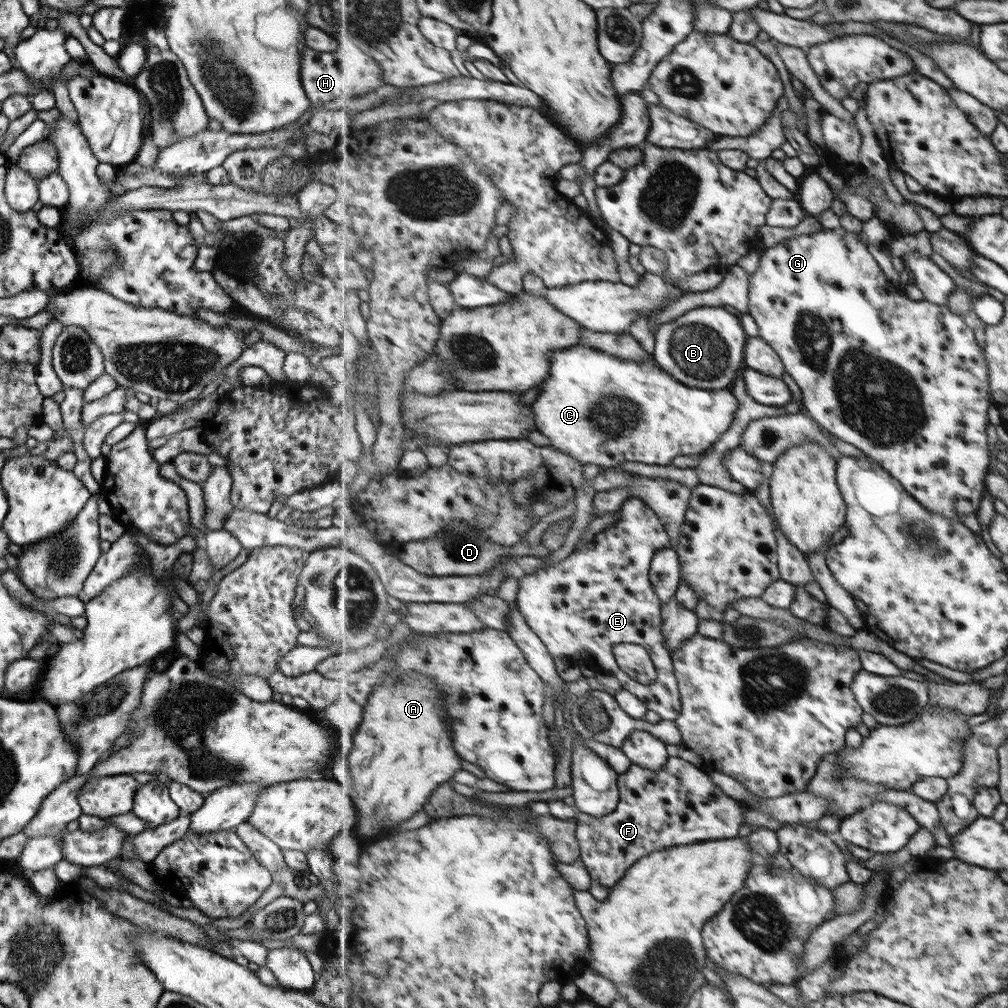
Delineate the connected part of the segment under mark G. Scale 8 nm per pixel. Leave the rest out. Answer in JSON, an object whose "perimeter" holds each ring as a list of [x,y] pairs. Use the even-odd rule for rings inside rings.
{"perimeter":[[[843,225],[836,229],[821,229],[812,234],[800,234],[777,243],[764,250],[759,257],[759,267],[750,274],[750,305],[752,316],[763,337],[782,358],[786,372],[794,379],[803,394],[803,405],[808,414],[835,437],[854,445],[873,461],[890,472],[925,508],[943,514],[957,523],[961,516],[977,514],[984,499],[985,476],[991,464],[989,456],[989,408],[993,396],[990,388],[990,366],[985,350],[981,350],[973,328],[969,328],[963,317],[955,314],[947,305],[938,305],[922,299],[911,300],[903,294],[893,292],[889,278],[867,250],[867,245],[858,233],[849,232]]]}

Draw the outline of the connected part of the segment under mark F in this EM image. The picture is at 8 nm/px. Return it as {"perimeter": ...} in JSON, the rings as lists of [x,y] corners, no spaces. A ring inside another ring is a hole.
{"perimeter":[[[671,756],[662,770],[651,770],[632,764],[631,768],[619,775],[620,802],[615,812],[605,816],[580,813],[578,820],[578,841],[585,863],[594,883],[614,887],[630,868],[644,856],[683,844],[697,844],[705,840],[732,839],[743,826],[743,814],[751,810],[739,800],[730,798],[711,782],[707,773],[687,760]]]}

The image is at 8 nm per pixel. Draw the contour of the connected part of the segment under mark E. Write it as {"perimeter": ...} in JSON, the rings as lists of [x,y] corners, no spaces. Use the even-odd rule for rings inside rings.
{"perimeter":[[[632,497],[629,500],[626,500],[626,503],[623,504],[623,506],[616,513],[618,519],[615,524],[612,524],[610,528],[596,534],[590,543],[585,545],[577,544],[576,548],[573,550],[573,553],[563,561],[552,563],[547,561],[548,556],[540,557],[545,566],[543,568],[538,568],[532,575],[527,575],[519,579],[519,590],[517,590],[516,604],[519,610],[526,616],[526,619],[532,626],[533,630],[548,646],[549,652],[553,655],[553,660],[557,660],[557,658],[563,658],[563,660],[568,660],[570,662],[574,660],[579,662],[579,665],[584,663],[588,667],[589,671],[592,669],[600,669],[603,672],[607,672],[620,681],[623,689],[635,693],[635,696],[638,696],[645,704],[647,704],[648,710],[654,710],[657,712],[657,714],[660,714],[662,720],[675,721],[679,718],[679,715],[682,712],[682,694],[679,688],[678,677],[675,676],[674,658],[672,656],[672,652],[666,647],[666,640],[664,639],[662,633],[663,603],[661,603],[661,599],[657,597],[657,593],[655,593],[655,586],[650,579],[651,566],[653,564],[653,560],[655,559],[655,555],[657,555],[659,551],[669,549],[671,547],[671,538],[669,538],[669,534],[667,534],[667,530],[665,526],[663,526],[663,522],[660,522],[660,516],[640,498]],[[621,643],[640,644],[648,650],[658,675],[653,683],[643,684],[637,682],[634,678],[629,677],[619,667],[619,664],[615,658],[614,646]]]}

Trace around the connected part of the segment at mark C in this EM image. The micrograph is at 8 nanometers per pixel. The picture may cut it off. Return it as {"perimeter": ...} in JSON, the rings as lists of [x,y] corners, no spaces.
{"perimeter":[[[581,344],[568,348],[567,350],[555,351],[554,354],[550,356],[550,375],[540,384],[540,393],[532,402],[532,409],[537,428],[548,438],[550,446],[572,456],[581,464],[595,464],[597,466],[602,466],[606,470],[608,468],[615,468],[620,464],[625,464],[625,462],[643,462],[645,464],[667,466],[672,464],[672,462],[681,455],[698,455],[705,452],[730,430],[737,412],[740,409],[740,402],[732,391],[732,388],[707,390],[686,386],[672,377],[670,373],[667,373],[662,366],[656,362],[655,358],[650,358],[650,360],[644,360],[643,362],[633,362],[632,360],[623,360],[612,354],[607,354],[602,350],[599,351]]]}

